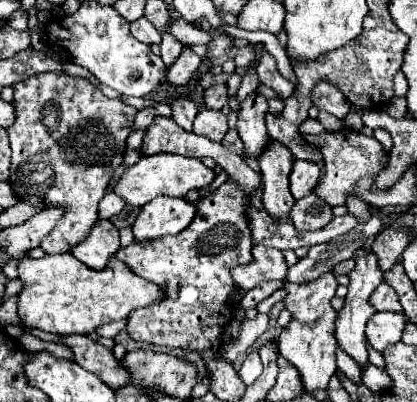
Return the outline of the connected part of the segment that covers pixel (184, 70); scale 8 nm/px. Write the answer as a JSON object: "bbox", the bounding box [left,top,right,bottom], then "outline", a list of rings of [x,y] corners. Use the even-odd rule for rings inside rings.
{"bbox":[167,47,201,87],"outline":[[[185,47],[179,59],[167,69],[167,83],[173,87],[187,85],[199,65],[201,65],[201,57],[197,57],[189,47]]]}

